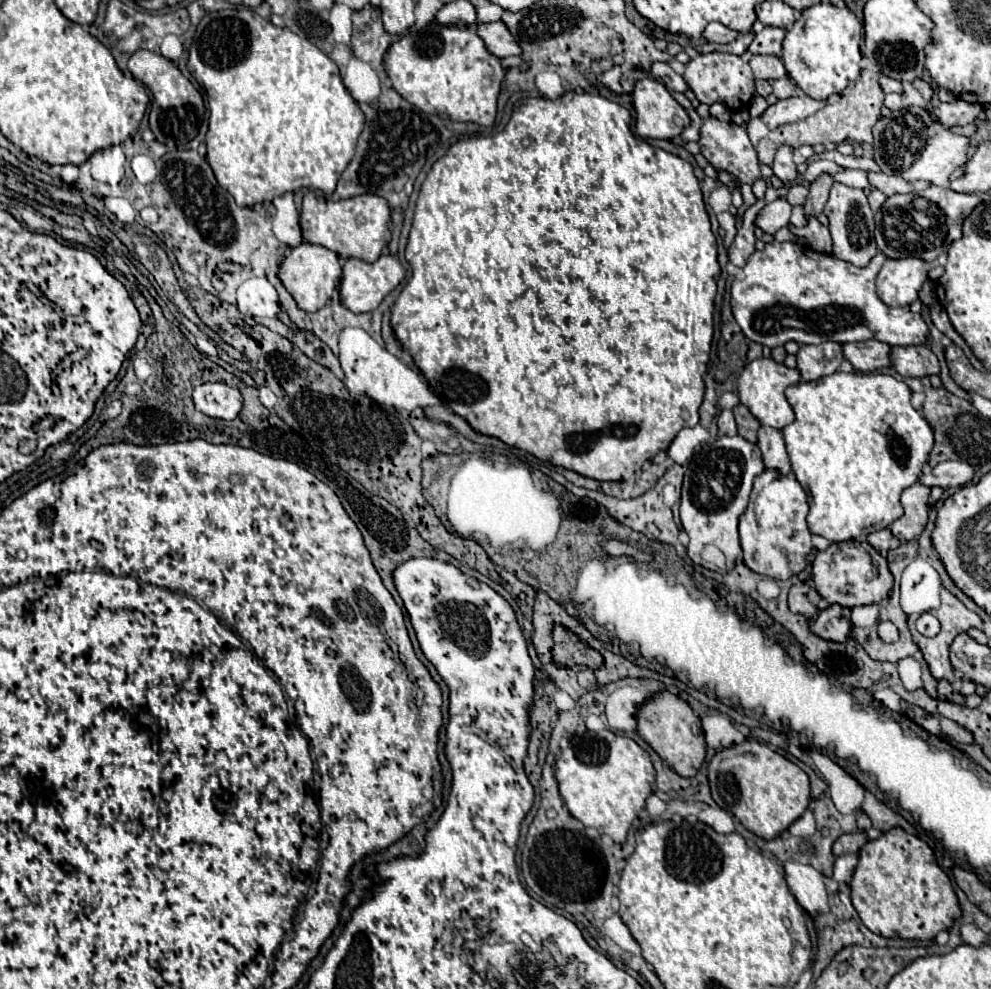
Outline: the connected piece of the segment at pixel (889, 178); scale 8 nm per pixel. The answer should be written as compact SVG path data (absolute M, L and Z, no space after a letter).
M869 173L869 181L871 181L873 187L877 187L879 191L883 191L887 197L897 195L897 193L905 193L907 187L911 187L911 183L905 183L905 179L901 175Z

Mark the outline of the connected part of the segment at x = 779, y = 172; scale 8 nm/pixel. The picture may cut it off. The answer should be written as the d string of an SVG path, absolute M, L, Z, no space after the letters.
M779 147L775 161L773 161L773 173L783 181L789 183L797 177L797 167L793 161L793 151L791 147Z

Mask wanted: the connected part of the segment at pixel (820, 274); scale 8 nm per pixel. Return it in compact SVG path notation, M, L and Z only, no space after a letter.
M795 241L787 243L767 243L761 251L755 251L747 265L743 267L745 279L735 279L731 285L731 309L735 315L735 321L747 335L747 339L777 347L785 345L787 341L797 343L823 343L827 339L837 343L849 343L849 341L867 341L875 339L889 343L889 345L915 345L915 343L927 343L929 327L923 321L919 313L913 313L909 307L887 307L877 291L875 291L875 277L885 261L885 255L879 251L875 259L867 267L855 267L835 255L813 251L807 245L799 245Z

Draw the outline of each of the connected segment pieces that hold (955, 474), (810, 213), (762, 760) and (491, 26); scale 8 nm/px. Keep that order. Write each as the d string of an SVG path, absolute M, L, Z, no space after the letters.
M943 461L937 467L931 469L931 475L921 477L921 483L929 485L929 487L963 487L967 485L975 475L975 467L965 463L965 461Z
M821 175L819 179L815 179L811 183L811 189L809 189L809 195L807 195L807 201L805 201L805 217L819 217L827 199L829 199L829 189L833 185L833 179L831 175Z
M755 739L719 751L709 765L709 783L715 803L733 813L751 833L765 841L787 831L803 815L811 799L807 773Z
M503 21L479 25L477 35L485 41L487 49L495 57L503 59L503 57L511 57L511 55L521 55L523 53L523 51L519 51L519 45L515 43L515 37L511 35L511 31L507 31L507 25Z

